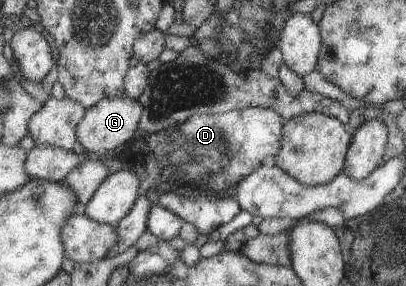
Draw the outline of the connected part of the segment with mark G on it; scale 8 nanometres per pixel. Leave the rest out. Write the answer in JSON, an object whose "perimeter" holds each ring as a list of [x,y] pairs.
{"perimeter":[[[104,97],[94,107],[86,109],[87,113],[83,121],[80,121],[76,129],[76,135],[85,151],[97,158],[101,157],[106,151],[114,149],[126,141],[131,140],[138,127],[138,122],[142,115],[143,105],[138,99],[132,97]]]}

